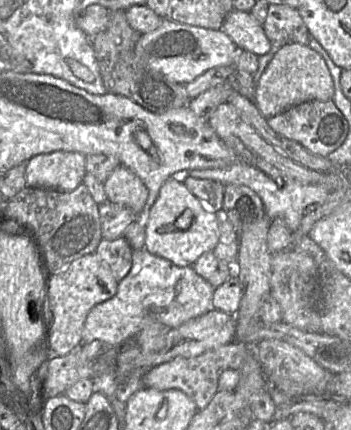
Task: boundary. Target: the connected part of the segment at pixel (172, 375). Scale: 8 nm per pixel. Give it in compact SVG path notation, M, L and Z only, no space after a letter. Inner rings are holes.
M233 341L223 346L206 351L194 357L176 357L173 360L151 368L142 375L144 387L165 391L178 389L189 396L203 410L218 392L218 380L222 371L233 369L239 371L247 354L247 346Z

